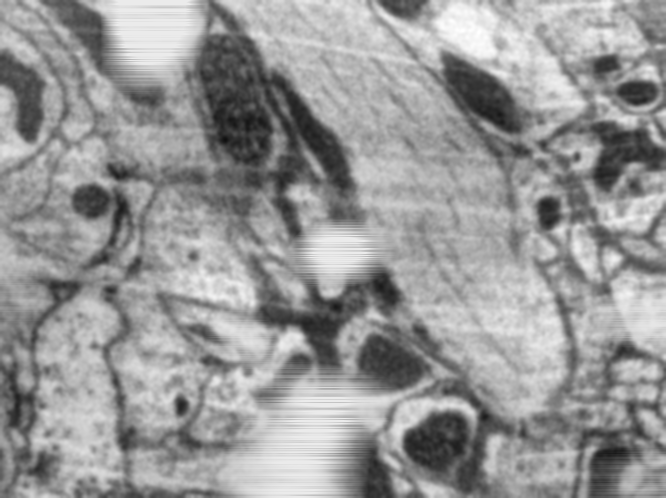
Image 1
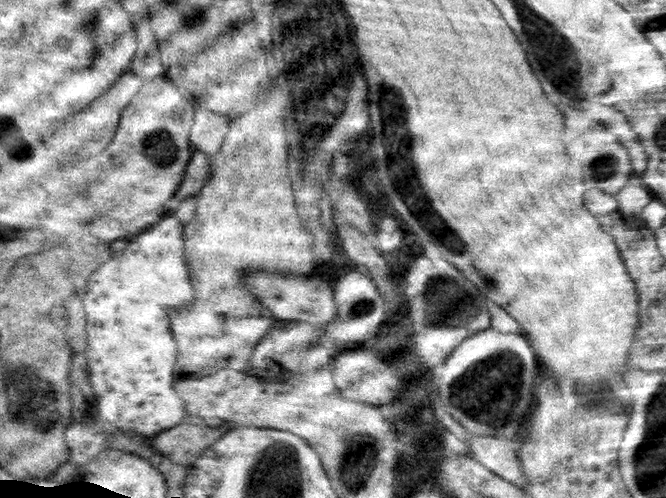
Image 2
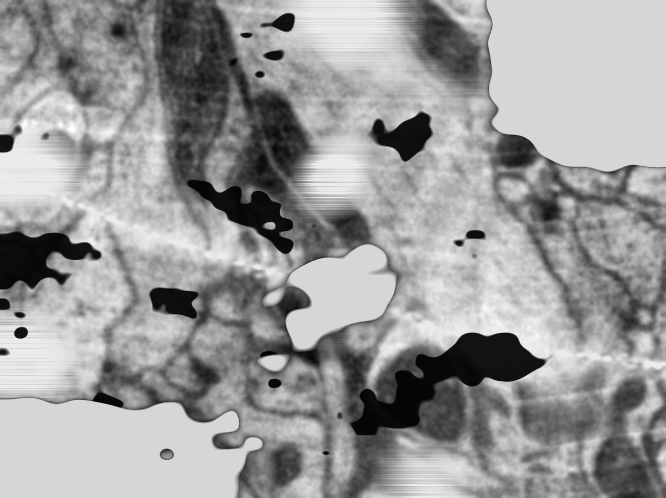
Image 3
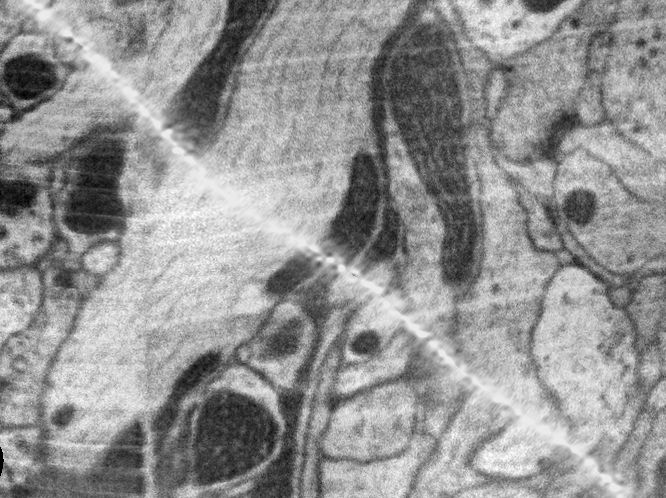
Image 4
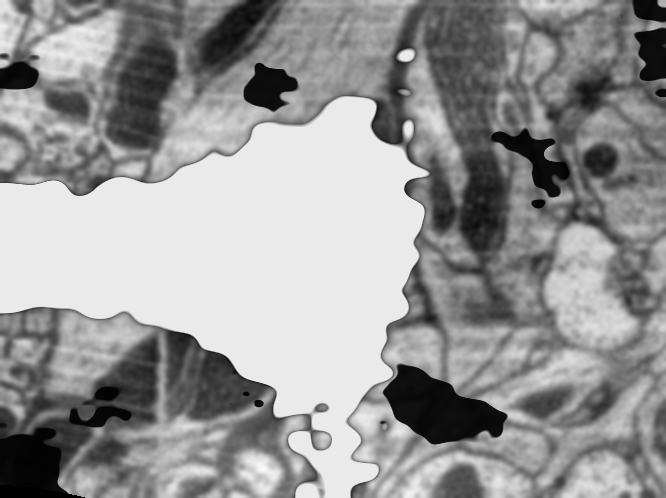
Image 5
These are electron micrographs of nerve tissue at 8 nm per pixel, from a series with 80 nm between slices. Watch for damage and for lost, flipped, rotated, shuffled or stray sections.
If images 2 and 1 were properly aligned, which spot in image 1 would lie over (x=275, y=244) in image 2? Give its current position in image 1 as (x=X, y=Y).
(x=216, y=289)

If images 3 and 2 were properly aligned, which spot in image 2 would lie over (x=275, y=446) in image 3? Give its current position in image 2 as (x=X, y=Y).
(x=353, y=436)

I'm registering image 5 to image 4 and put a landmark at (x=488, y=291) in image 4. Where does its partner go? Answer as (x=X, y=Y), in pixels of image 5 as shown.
(x=502, y=242)

